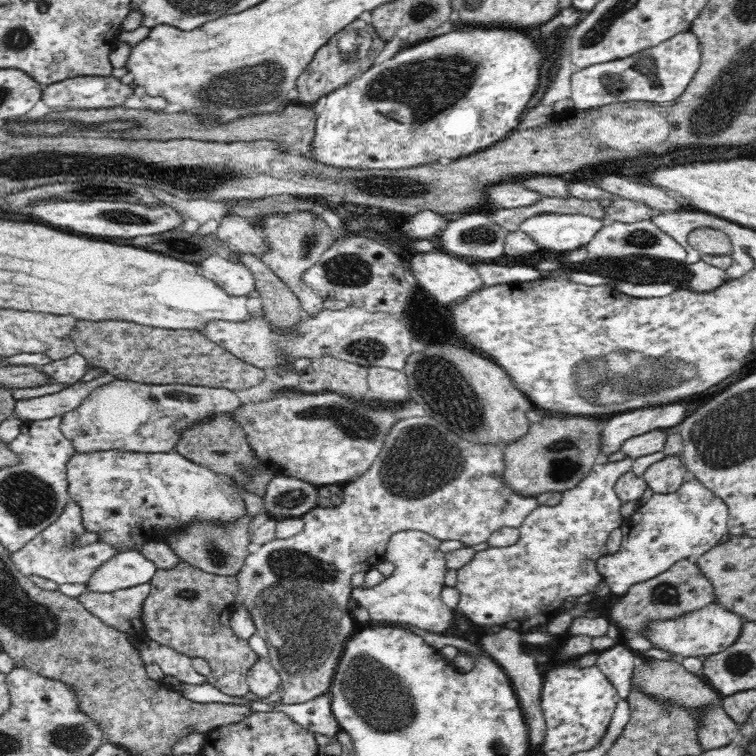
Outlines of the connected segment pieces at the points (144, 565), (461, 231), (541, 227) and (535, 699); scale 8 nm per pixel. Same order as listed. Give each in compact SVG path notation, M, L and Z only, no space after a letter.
M118 551L93 570L86 590L109 593L150 583L157 568L141 552Z
M466 212L451 220L439 236L448 254L496 260L504 254L509 232L482 212Z
M538 213L528 217L519 229L534 237L538 248L556 252L586 246L607 221L580 213Z
M501 630L496 634L486 634L479 643L484 652L490 655L511 677L512 684L516 696L520 701L522 712L525 716L525 721L528 723L530 747L529 751L539 751L539 746L542 744L545 735L544 715L541 707L541 694L543 688L543 677L538 670L536 657L530 656L524 652L524 644L522 644L522 636L514 630Z

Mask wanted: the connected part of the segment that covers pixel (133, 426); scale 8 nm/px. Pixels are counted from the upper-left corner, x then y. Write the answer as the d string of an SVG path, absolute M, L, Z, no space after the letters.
M116 379L96 388L80 406L65 412L61 430L72 441L75 451L88 452L104 449L118 449L132 452L160 453L175 452L178 442L191 429L212 421L214 416L234 417L234 412L244 406L244 402L233 391L224 388L208 388L186 384L143 384Z

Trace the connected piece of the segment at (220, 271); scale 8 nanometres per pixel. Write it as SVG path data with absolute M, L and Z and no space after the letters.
M208 256L200 261L200 272L224 287L232 296L248 295L255 289L254 275L242 263L219 256Z

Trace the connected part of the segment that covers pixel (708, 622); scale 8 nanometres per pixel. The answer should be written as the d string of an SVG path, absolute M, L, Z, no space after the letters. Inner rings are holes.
M718 603L710 604L706 608L700 608L696 612L684 614L676 620L662 620L650 624L650 630L644 636L658 648L670 650L682 659L685 656L698 656L704 654L710 656L722 652L739 640L742 632L744 618L728 609L722 608Z

